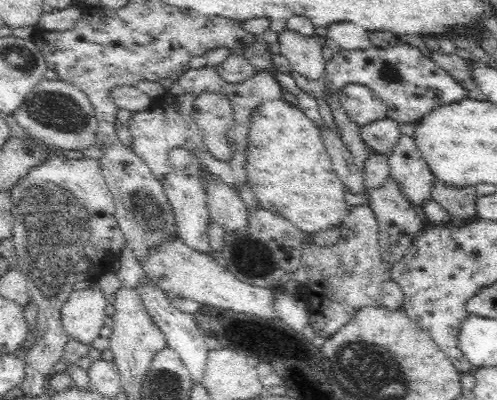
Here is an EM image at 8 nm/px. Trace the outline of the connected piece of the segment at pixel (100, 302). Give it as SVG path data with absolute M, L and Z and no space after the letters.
M98 281L90 284L86 288L72 291L61 308L61 319L63 327L66 329L69 338L74 338L82 344L90 344L100 332L103 326L104 317L110 312L110 299L105 296L105 292Z

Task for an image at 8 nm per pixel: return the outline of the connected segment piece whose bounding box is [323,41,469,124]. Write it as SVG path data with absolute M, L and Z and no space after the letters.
M399 42L386 47L374 44L368 48L354 48L337 52L325 66L323 77L325 92L340 92L347 84L363 84L376 94L386 106L385 114L398 124L417 123L429 112L444 104L461 102L469 98L468 90L458 84L429 56L425 56L418 47L407 42Z

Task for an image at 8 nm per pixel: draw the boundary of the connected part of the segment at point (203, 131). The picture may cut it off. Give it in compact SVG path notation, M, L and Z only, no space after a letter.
M205 92L201 95L193 104L193 120L210 156L228 160L232 147L226 141L226 134L234 124L230 102L222 94Z

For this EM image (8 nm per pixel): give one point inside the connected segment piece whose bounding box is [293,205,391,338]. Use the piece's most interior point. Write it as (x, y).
(335, 282)

